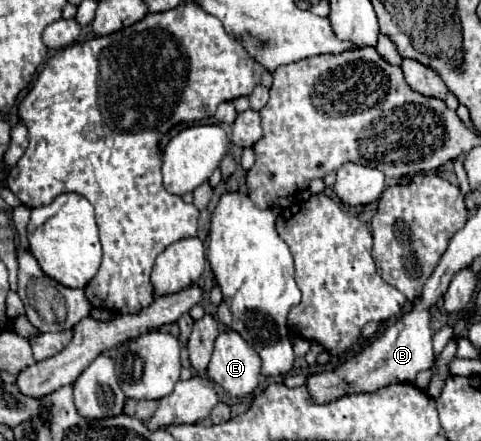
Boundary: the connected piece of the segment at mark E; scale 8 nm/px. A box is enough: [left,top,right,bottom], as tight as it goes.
[207,331,261,397]

